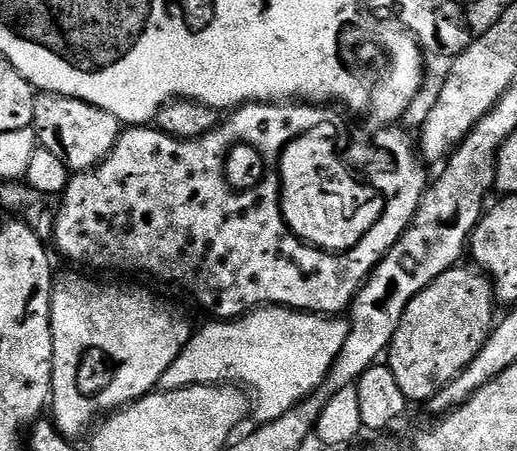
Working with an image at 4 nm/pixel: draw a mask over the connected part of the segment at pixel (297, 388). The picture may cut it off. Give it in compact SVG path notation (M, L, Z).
M260 307L247 311L238 319L210 321L207 327L199 331L197 328L191 334L180 357L176 357L176 361L168 365L168 373L162 375L160 387L163 391L178 391L182 387L235 383L252 392L252 415L258 418L257 422L270 423L276 417L288 413L291 407L302 400L311 398L322 386L335 357L344 347L348 327L345 318L311 315L305 311L292 311L289 307Z

